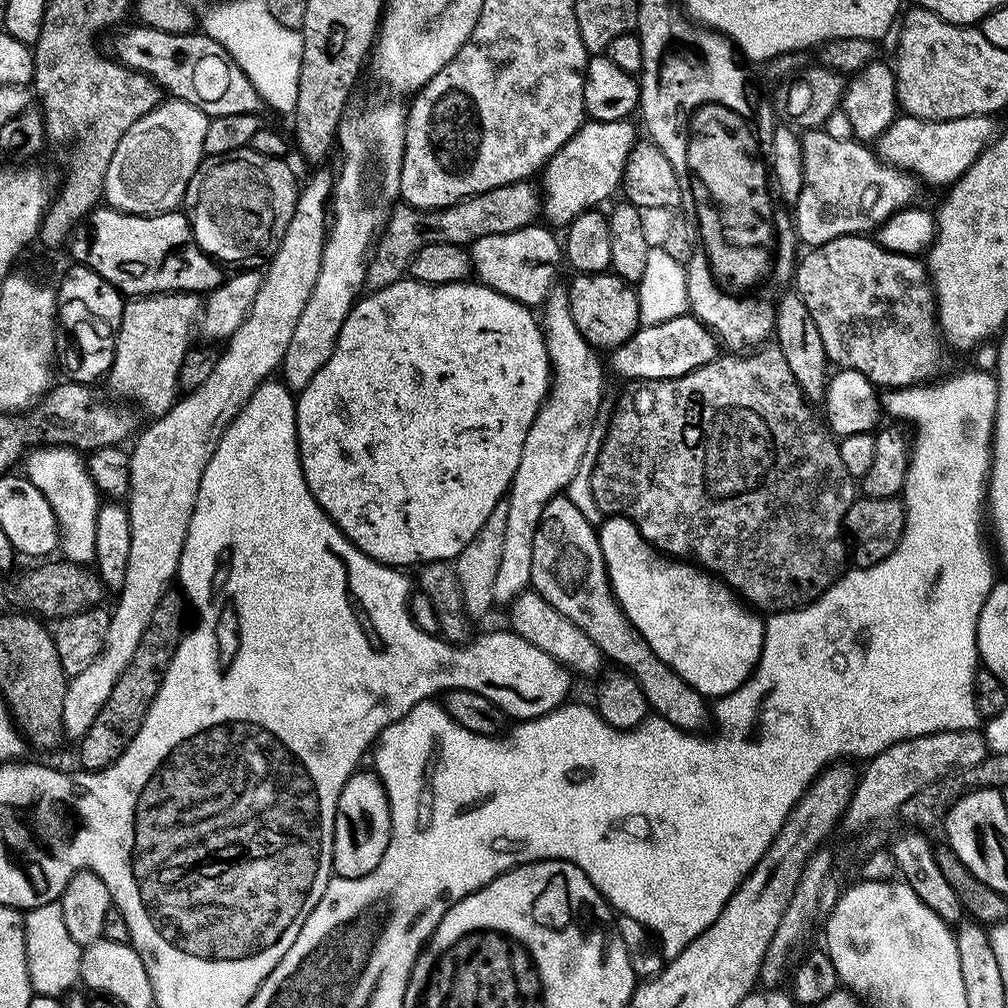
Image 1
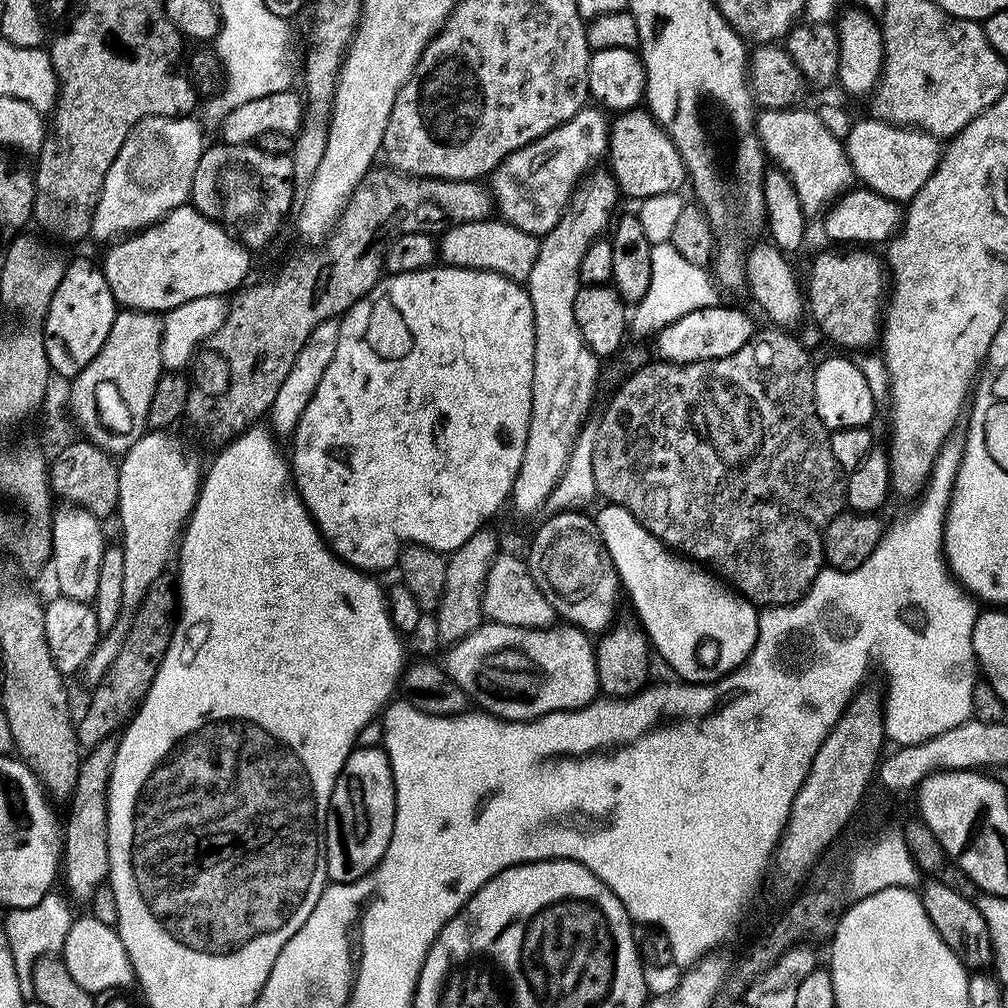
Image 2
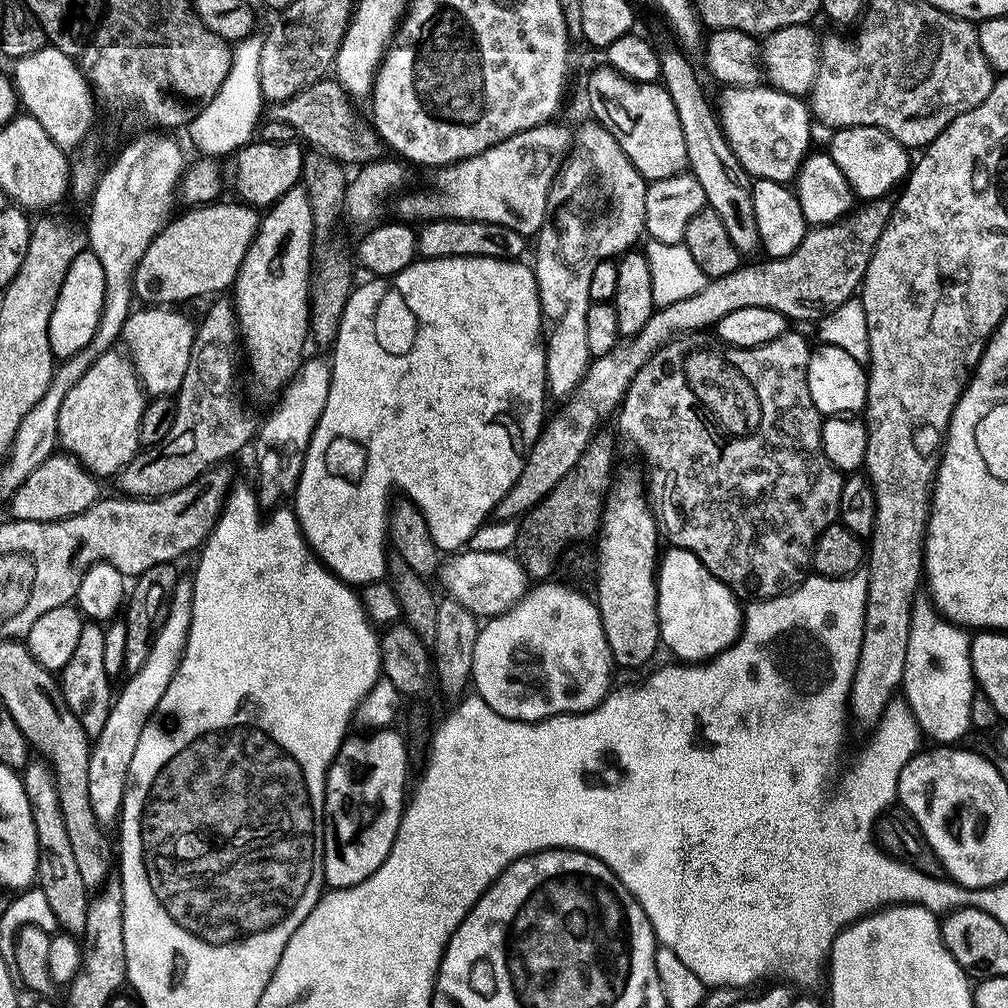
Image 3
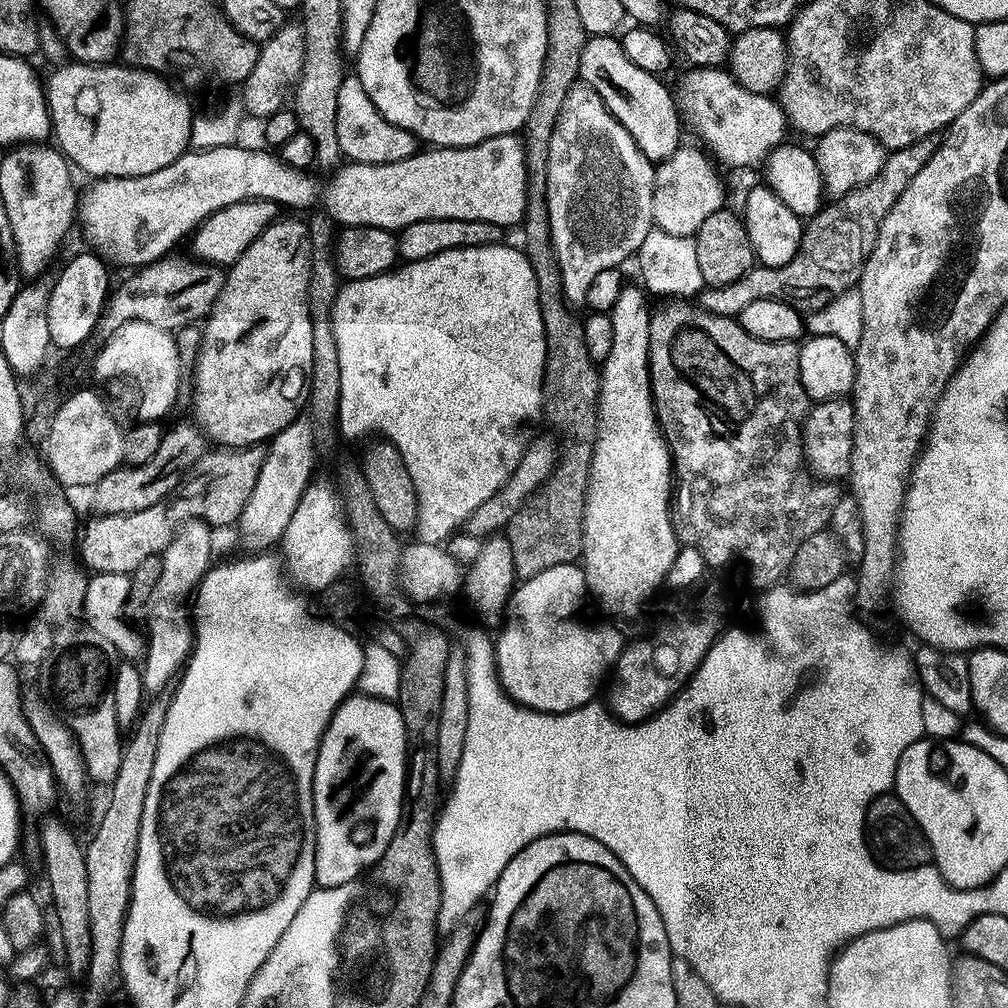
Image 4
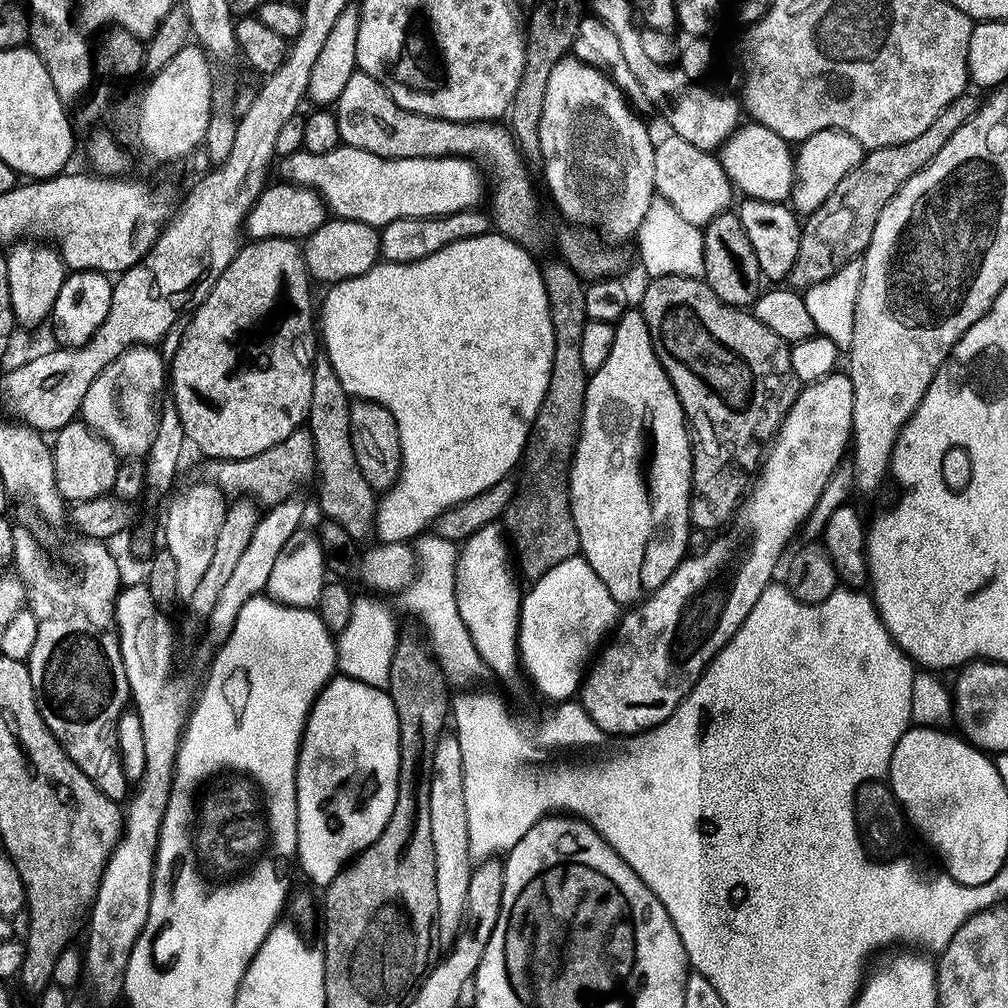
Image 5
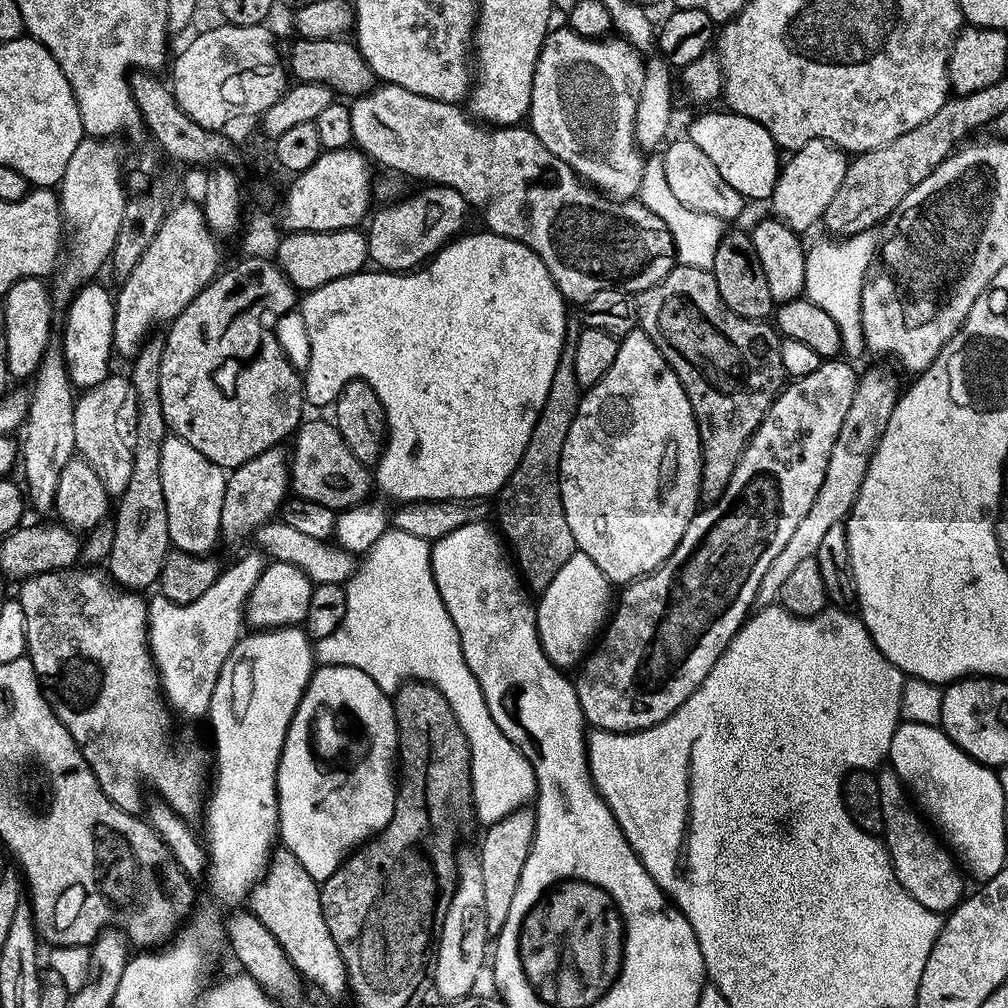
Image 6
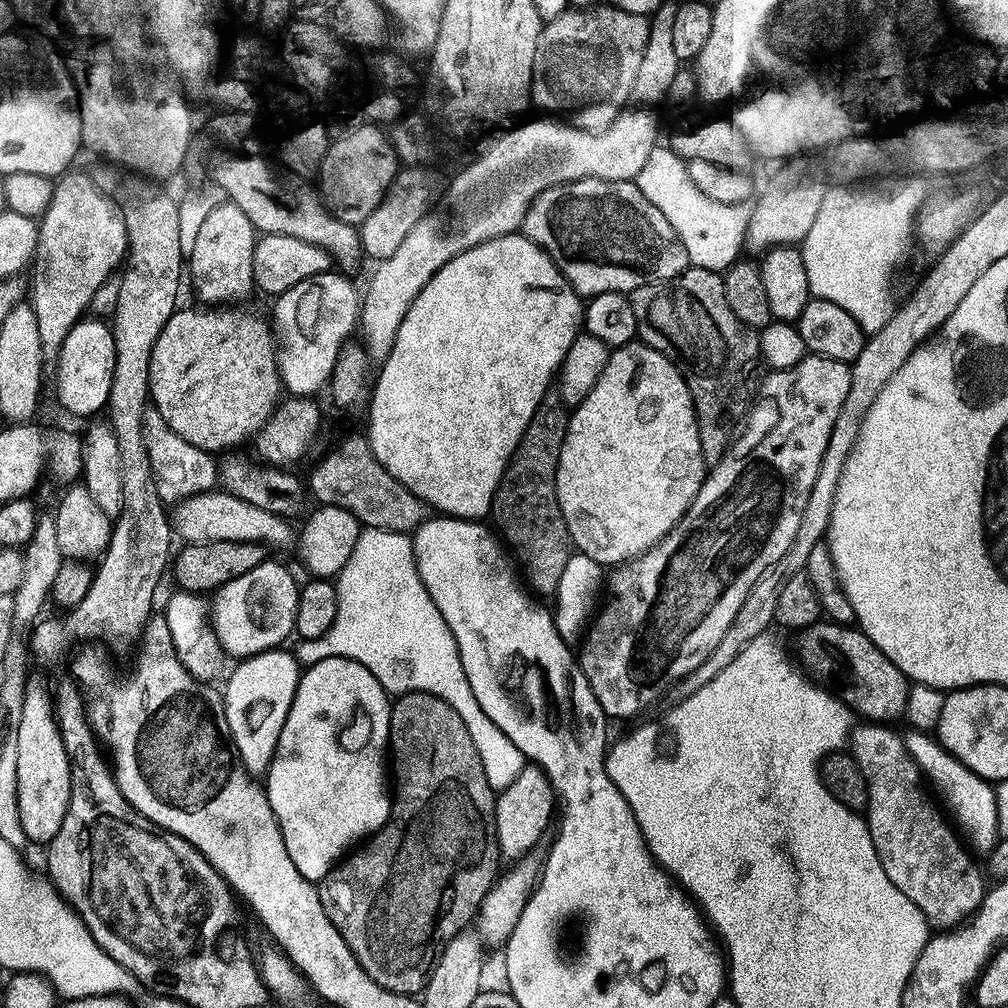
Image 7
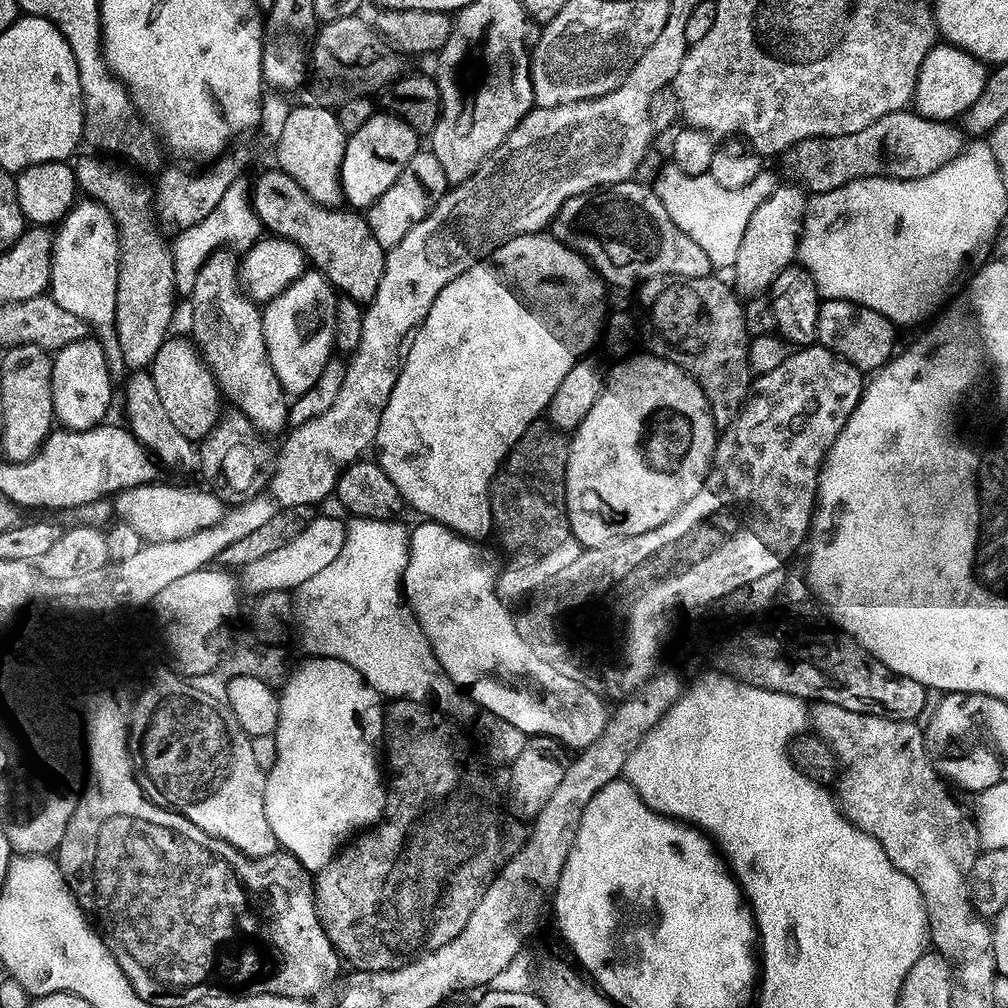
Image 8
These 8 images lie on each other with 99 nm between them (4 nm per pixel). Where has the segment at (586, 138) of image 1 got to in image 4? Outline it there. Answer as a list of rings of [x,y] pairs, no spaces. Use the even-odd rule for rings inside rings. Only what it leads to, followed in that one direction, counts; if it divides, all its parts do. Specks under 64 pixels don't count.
[[[502,134],[494,138],[486,138],[474,146],[466,146],[465,148],[438,148],[432,146],[424,151],[428,152],[420,152],[417,156],[404,156],[401,160],[394,161],[393,164],[390,164],[390,162],[374,164],[348,162],[337,167],[334,172],[336,177],[332,180],[332,210],[330,209],[331,217],[335,220],[335,223],[340,226],[363,226],[368,230],[377,228],[399,230],[405,228],[407,224],[422,222],[423,220],[481,220],[482,222],[490,222],[501,226],[509,226],[508,224],[515,224],[516,226],[523,221],[524,211],[527,208],[528,170],[525,141],[519,135]]]

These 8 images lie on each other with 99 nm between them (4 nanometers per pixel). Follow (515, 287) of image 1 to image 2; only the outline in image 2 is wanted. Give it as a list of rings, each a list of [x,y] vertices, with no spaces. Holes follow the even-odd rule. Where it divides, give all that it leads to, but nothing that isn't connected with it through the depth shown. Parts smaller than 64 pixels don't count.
[[[503,218],[453,224],[445,227],[438,236],[438,256],[447,267],[497,272],[517,282],[527,281],[530,270],[534,270],[539,249],[537,237],[526,230],[518,230],[518,226]]]

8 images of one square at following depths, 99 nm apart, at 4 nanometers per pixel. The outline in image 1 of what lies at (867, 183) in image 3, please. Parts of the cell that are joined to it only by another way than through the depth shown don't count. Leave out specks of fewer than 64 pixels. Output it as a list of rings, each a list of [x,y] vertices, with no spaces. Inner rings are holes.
[[[907,114],[897,115],[874,142],[877,156],[893,168],[899,168],[928,184],[951,186],[970,168],[997,135],[992,116],[967,116],[953,120],[919,120]]]

